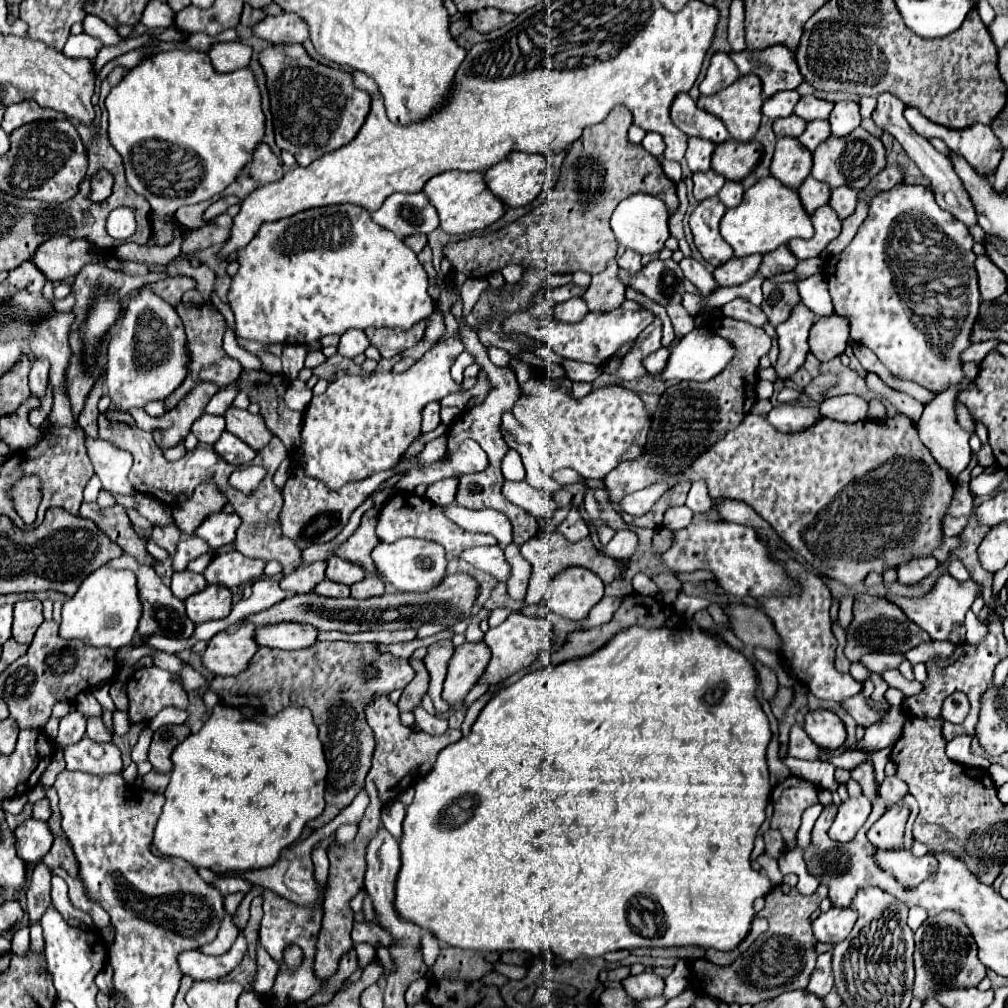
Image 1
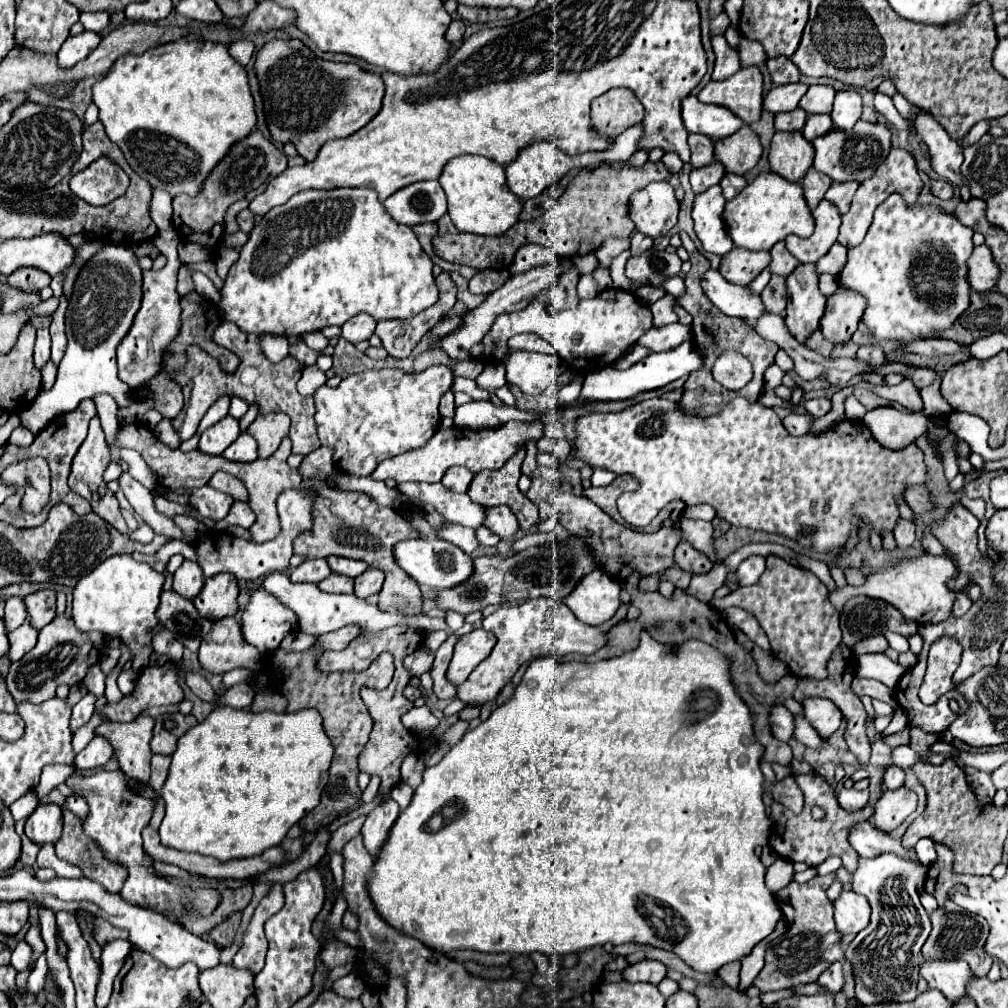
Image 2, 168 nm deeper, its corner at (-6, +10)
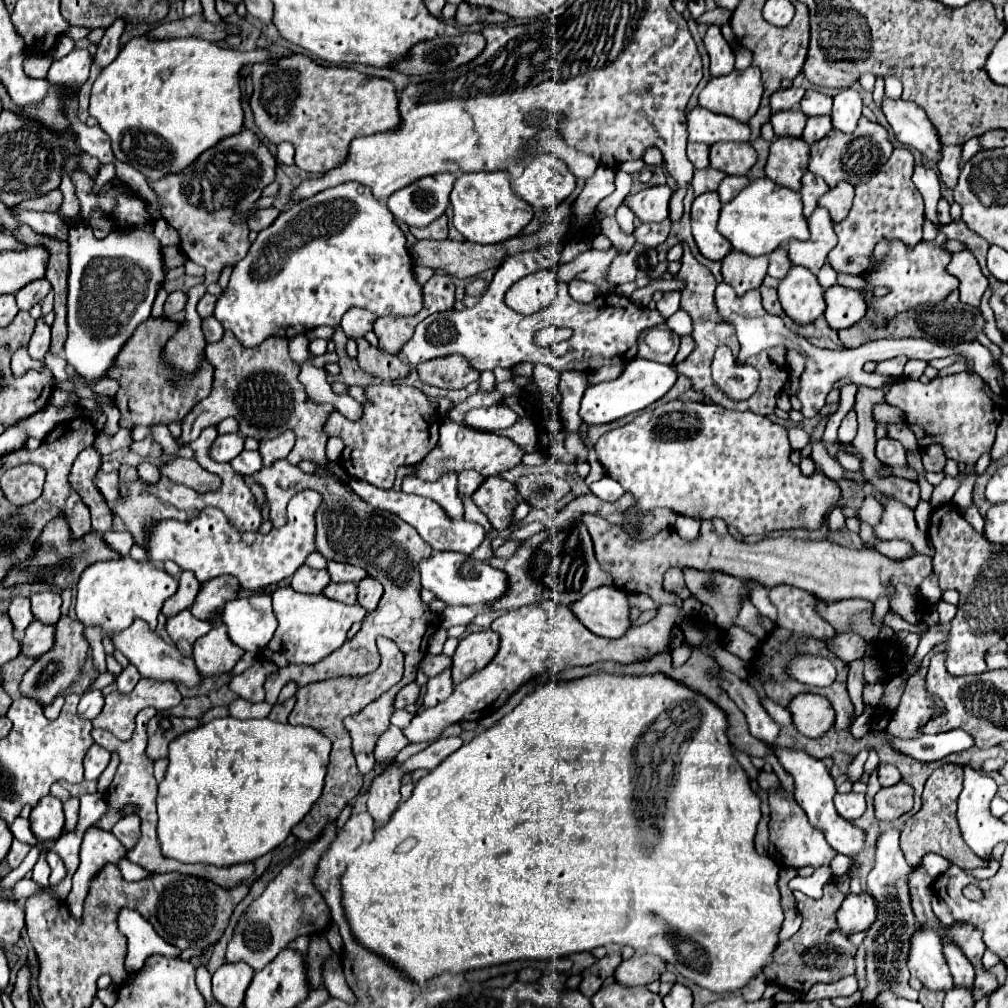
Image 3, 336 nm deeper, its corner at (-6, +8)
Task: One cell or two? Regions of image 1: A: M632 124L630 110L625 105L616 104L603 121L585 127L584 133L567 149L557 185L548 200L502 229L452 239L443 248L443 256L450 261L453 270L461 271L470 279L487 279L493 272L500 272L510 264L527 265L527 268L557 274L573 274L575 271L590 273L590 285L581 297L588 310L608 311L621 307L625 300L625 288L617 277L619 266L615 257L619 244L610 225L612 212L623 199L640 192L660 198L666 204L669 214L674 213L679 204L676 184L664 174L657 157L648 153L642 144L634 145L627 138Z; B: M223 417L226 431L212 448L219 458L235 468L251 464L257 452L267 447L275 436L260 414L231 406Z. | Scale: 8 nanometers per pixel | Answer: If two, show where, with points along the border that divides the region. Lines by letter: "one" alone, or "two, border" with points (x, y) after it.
A: two, border (614, 259), (612, 258), (604, 268), (590, 275)
B: two, border (226, 430), (241, 438), (256, 452)

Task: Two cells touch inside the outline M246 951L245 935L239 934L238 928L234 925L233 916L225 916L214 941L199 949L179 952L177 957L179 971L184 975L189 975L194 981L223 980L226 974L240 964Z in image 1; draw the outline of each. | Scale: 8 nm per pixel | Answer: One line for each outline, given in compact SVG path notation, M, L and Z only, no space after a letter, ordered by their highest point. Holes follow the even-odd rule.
M225 916L225 919L221 921L218 934L216 935L216 938L214 938L214 941L203 945L203 947L200 947L199 949L207 955L223 955L223 953L227 953L230 947L232 947L238 934L239 930L236 925L234 925L233 916Z
M238 934L234 944L223 955L207 955L201 949L179 952L179 971L194 981L223 980L226 974L240 964L247 951L245 935Z

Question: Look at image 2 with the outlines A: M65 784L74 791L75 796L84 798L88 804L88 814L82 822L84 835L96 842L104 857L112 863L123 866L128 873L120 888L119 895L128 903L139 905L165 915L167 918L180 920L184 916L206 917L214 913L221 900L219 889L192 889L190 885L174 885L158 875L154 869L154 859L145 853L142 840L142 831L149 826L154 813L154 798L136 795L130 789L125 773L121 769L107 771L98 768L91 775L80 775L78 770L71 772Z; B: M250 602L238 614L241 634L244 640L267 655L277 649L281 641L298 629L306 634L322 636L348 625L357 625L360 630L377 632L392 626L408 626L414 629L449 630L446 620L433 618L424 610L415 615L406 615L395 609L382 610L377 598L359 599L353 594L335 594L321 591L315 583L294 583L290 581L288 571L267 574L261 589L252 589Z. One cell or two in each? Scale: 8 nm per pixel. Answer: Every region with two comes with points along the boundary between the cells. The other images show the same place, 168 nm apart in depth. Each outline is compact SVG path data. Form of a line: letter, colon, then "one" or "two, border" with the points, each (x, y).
A: one
B: two, border (262, 588), (275, 596), (296, 616), (298, 628)

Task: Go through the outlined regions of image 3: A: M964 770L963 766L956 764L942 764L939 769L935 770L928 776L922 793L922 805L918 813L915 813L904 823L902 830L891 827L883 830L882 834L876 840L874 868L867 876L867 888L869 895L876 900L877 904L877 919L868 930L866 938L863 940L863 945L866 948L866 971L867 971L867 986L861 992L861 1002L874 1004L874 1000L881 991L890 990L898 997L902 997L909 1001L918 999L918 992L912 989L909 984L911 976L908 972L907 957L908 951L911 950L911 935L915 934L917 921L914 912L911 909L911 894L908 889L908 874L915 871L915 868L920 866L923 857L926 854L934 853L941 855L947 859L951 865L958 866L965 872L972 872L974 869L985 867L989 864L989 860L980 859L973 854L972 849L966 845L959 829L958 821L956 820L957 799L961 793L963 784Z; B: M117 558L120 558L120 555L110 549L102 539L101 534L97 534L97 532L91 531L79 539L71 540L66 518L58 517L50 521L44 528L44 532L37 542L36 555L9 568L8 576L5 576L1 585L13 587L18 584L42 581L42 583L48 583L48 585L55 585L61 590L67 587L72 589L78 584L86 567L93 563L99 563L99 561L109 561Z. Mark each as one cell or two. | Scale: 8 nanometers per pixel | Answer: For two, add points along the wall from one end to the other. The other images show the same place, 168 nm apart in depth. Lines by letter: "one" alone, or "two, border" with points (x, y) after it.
A: two, border (901, 831), (898, 837), (901, 853), (914, 868)
B: one

